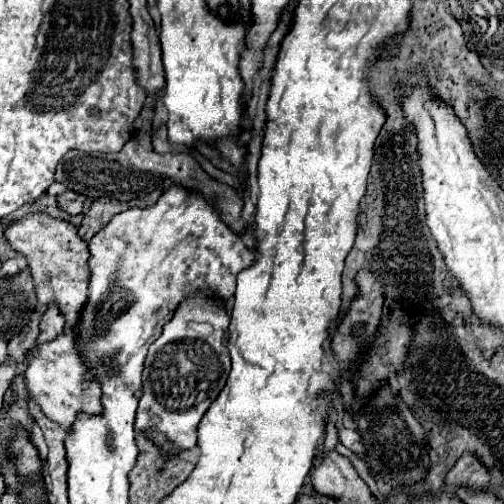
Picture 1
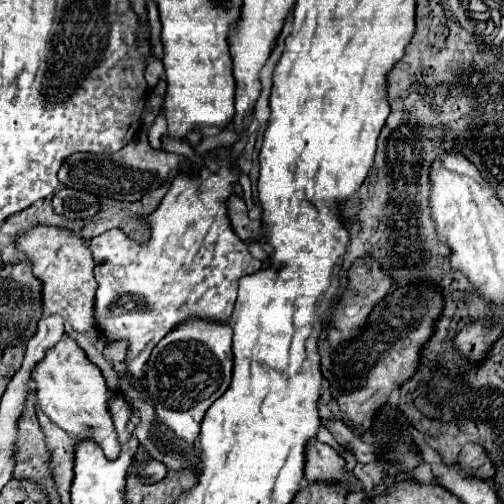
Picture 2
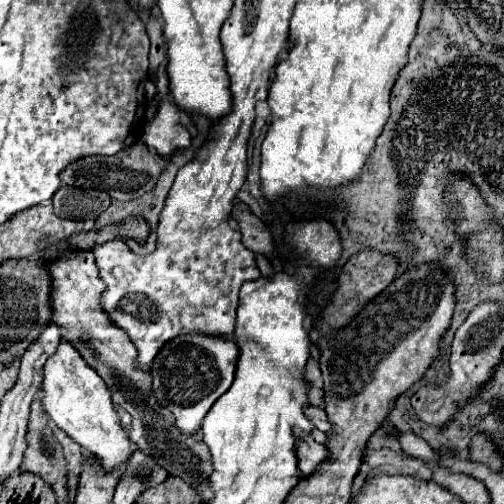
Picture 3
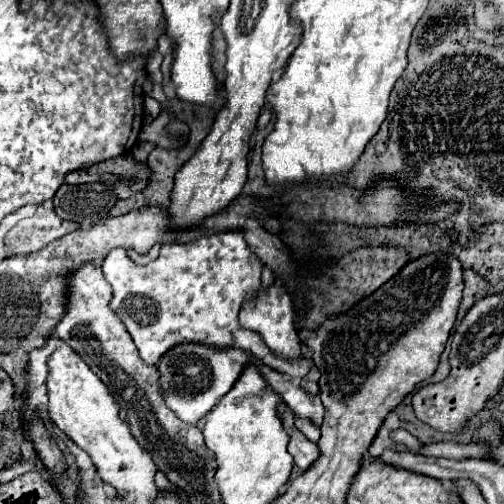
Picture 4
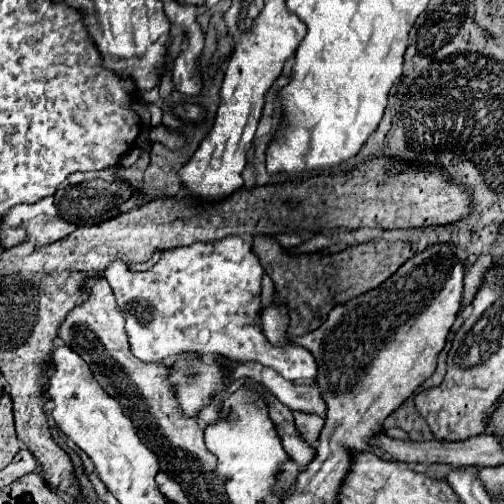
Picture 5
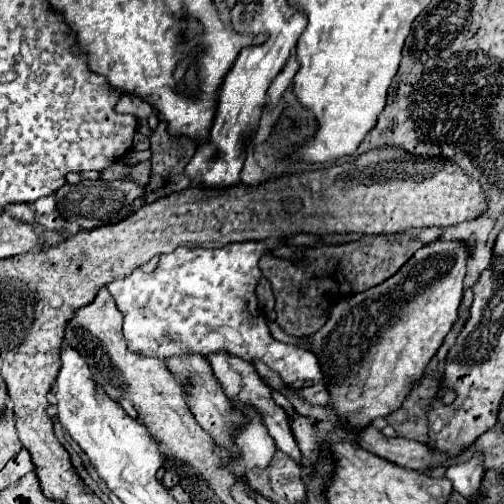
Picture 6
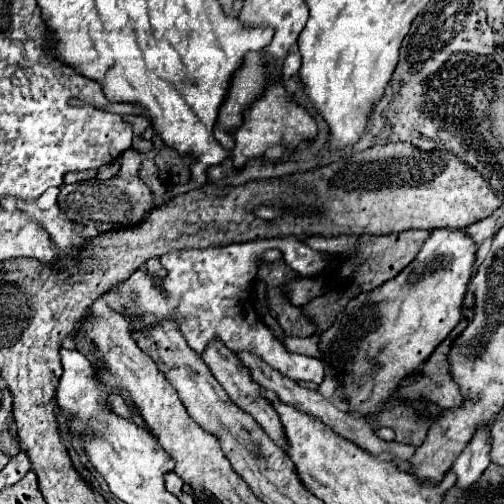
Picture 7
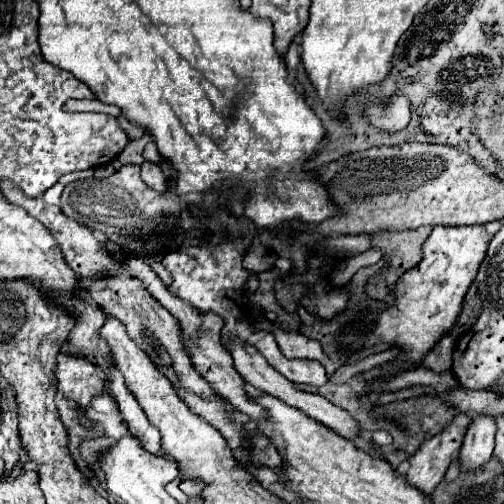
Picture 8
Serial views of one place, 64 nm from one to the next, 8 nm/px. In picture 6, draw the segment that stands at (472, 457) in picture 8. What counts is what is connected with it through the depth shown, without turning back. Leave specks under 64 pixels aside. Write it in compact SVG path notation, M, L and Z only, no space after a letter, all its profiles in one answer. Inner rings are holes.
M476 454L470 462L450 466L446 470L446 478L452 482L454 490L460 492L462 496L476 496L476 492L480 490L482 478L484 478L482 456Z

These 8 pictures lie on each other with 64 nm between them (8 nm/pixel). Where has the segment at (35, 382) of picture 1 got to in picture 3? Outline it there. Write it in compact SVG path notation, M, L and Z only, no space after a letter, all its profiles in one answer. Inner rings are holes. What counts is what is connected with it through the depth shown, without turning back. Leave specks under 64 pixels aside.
M66 340L60 342L58 350L44 364L42 390L42 408L56 422L58 428L62 428L74 442L86 448L92 456L100 458L106 470L112 470L116 466L120 466L122 472L126 470L126 462L130 458L130 440L112 406L106 382L100 378L98 372L94 372L86 364L80 352Z

